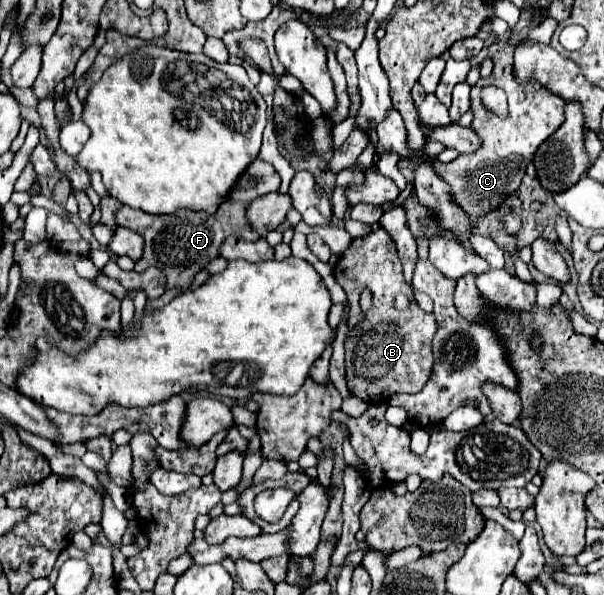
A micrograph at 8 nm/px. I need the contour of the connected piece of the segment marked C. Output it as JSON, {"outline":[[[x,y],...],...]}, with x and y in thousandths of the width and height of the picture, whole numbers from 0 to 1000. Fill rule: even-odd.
{"outline":[[[839,76],[833,82],[823,82],[816,89],[820,116],[806,133],[793,133],[790,143],[780,150],[780,187],[783,187],[783,220],[796,234],[796,247],[783,257],[760,261],[747,274],[730,274],[727,267],[717,267],[714,277],[720,291],[747,311],[750,338],[776,361],[780,375],[790,375],[793,365],[820,355],[829,348],[829,341],[856,321],[863,311],[863,301],[869,294],[869,281],[882,271],[886,254],[892,244],[932,207],[932,180],[935,170],[912,153],[899,150],[896,143],[859,143],[849,133],[849,76]],[[803,143],[823,143],[839,153],[843,166],[843,200],[829,203],[820,193],[806,190],[796,180],[793,153]]]}

